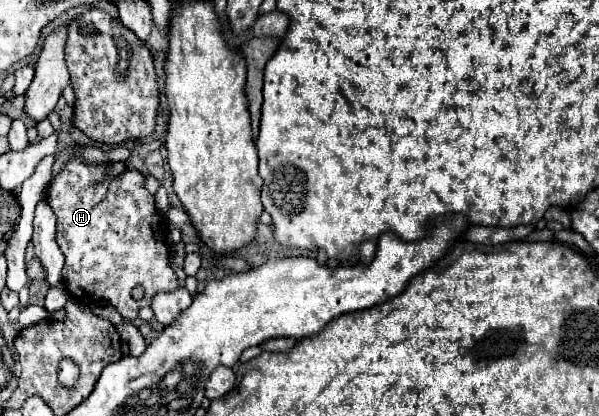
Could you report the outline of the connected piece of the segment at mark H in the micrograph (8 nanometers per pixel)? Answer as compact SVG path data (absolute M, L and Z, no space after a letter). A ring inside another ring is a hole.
M73 156L51 180L47 192L47 202L57 214L56 242L65 257L62 275L69 294L85 306L107 302L129 322L137 318L141 308L141 302L131 298L133 286L145 288L145 306L151 304L155 292L179 288L169 264L165 220L143 182L145 178L137 170L125 170L117 178L109 178L107 164L89 164ZM95 192L103 192L105 198L95 200Z

